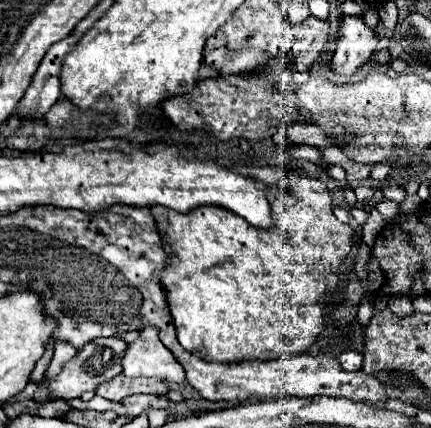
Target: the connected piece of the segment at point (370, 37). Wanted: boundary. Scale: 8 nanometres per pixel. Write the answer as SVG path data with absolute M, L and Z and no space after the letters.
M342 16L338 24L338 42L332 56L334 70L342 74L356 72L376 50L378 34L364 24L362 16Z

